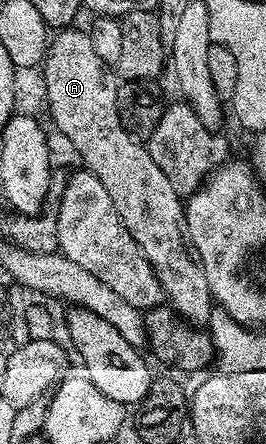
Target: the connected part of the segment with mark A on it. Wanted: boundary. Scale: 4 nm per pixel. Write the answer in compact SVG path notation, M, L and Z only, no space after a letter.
M64 28L60 34L51 39L48 44L48 55L42 63L44 70L44 94L48 97L48 110L52 113L52 122L64 133L64 138L76 149L83 165L106 188L122 224L130 232L130 236L138 244L138 248L146 256L146 260L156 270L158 280L162 284L169 307L183 321L189 324L204 324L209 321L214 307L214 299L210 288L206 284L206 276L200 263L196 261L189 243L186 241L186 216L184 202L181 195L176 194L174 188L166 178L162 169L154 164L147 145L143 141L134 140L120 119L118 96L116 95L117 79L113 71L94 52L91 33L87 29Z

